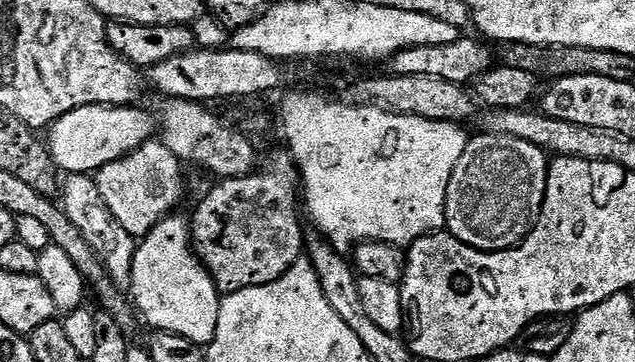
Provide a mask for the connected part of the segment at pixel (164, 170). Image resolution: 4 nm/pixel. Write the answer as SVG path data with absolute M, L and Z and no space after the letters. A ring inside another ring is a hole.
M150 140L139 149L132 150L127 156L96 171L95 181L99 188L99 196L103 196L111 216L115 216L115 220L119 220L119 224L128 234L132 234L134 239L140 240L176 211L173 209L181 202L181 170L181 161L161 141Z

